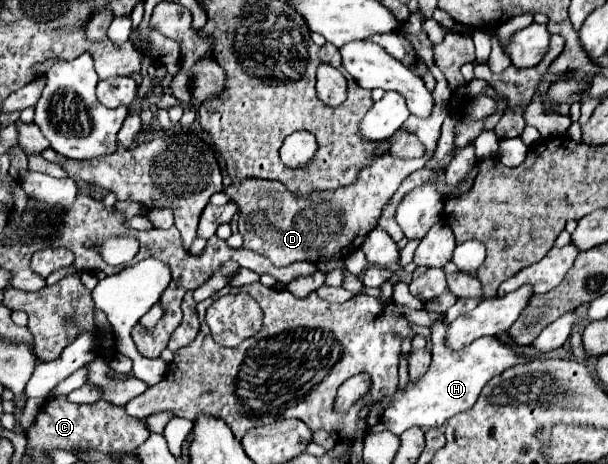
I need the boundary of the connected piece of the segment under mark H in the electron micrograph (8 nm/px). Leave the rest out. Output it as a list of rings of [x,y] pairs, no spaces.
[[[436,320],[436,324],[431,327],[431,343],[432,364],[428,372],[420,382],[408,384],[406,392],[396,392],[392,398],[386,398],[372,408],[368,416],[370,434],[390,430],[400,436],[410,426],[420,426],[424,430],[438,428],[452,416],[472,408],[482,388],[494,376],[500,376],[506,368],[528,360],[514,350],[514,344],[502,342],[498,336],[484,336],[458,352],[450,352],[450,348],[446,348],[446,324],[442,320]]]

